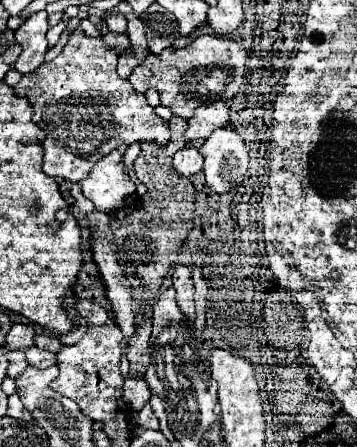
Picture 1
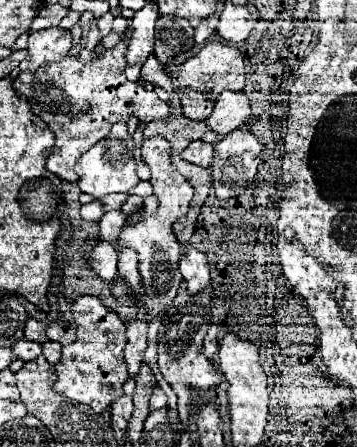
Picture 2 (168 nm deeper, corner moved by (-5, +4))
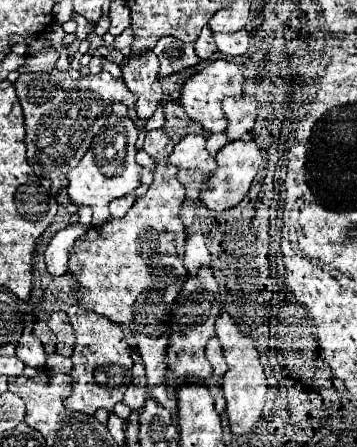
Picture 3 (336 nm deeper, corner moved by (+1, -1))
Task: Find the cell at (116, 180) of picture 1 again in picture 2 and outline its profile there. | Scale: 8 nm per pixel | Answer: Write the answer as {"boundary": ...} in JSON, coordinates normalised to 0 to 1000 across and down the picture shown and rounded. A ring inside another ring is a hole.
{"boundary":[[[297,304],[297,313],[280,313],[269,327],[235,340],[207,371],[213,389],[224,394],[218,407],[224,425],[263,443],[291,443],[297,434],[319,434],[319,430],[364,430],[392,407],[392,398],[381,394],[381,367],[370,340],[375,340],[370,309]]]}

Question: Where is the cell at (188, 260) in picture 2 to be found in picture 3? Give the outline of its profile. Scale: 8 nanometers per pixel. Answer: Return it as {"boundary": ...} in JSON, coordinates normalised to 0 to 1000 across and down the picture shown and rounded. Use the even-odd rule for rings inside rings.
{"boundary":[[[560,521],[527,530],[515,593],[532,615],[549,615],[566,593],[588,593],[588,566],[583,566],[583,557],[571,548],[571,530]]]}

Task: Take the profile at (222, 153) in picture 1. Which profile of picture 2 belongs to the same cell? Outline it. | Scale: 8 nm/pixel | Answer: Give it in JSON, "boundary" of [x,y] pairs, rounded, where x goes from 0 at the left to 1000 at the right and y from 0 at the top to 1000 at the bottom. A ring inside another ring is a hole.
{"boundary":[[[683,282],[661,286],[599,322],[594,407],[611,447],[639,447],[683,425],[683,412],[717,394],[734,327]]]}

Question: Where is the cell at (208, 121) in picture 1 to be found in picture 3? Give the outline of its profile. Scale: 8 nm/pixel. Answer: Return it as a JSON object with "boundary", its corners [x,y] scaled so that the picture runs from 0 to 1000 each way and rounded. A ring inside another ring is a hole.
{"boundary":[[[672,213],[672,217],[639,217],[627,226],[627,253],[639,262],[639,311],[678,311],[689,298],[711,289],[711,275],[723,266],[723,230],[706,213]]]}

